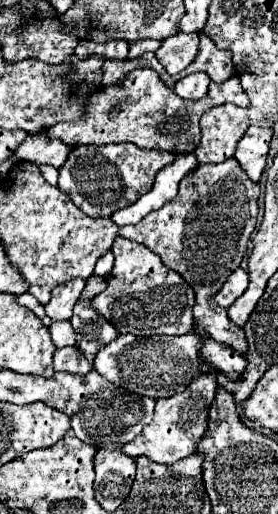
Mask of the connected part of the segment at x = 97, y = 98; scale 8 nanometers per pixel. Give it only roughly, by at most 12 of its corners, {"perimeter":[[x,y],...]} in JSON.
{"perimeter":[[156,71],[86,101],[86,115],[48,135],[68,143],[134,143],[190,153],[200,117],[248,107],[240,79],[186,101]]}

